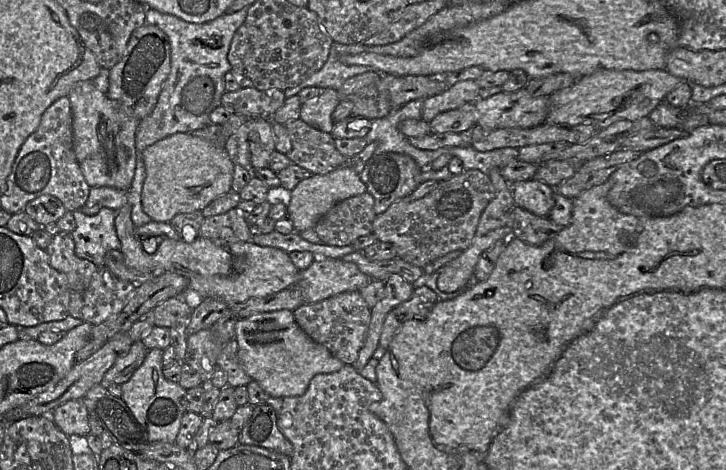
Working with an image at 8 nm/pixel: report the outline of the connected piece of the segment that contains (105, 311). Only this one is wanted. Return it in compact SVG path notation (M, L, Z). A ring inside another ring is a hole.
M99 267L87 289L81 293L81 319L93 326L104 322L122 310L135 287L135 284L118 278L107 267Z

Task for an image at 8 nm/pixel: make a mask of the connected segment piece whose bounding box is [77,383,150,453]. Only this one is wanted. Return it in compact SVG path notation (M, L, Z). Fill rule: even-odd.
M101 383L93 386L82 399L77 400L83 401L88 415L100 422L113 444L137 453L150 443L146 430L122 397L111 395Z

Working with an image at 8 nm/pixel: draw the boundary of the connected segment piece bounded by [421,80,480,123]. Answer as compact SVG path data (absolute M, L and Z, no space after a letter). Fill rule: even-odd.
M464 80L447 87L440 94L423 100L421 119L429 123L440 113L459 108L478 99L480 87L475 80Z

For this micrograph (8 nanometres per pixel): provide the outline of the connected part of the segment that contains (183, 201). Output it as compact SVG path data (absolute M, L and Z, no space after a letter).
M175 133L148 146L142 152L146 178L141 193L143 211L156 222L169 222L175 215L202 211L209 203L231 190L234 164L224 147L190 133Z

